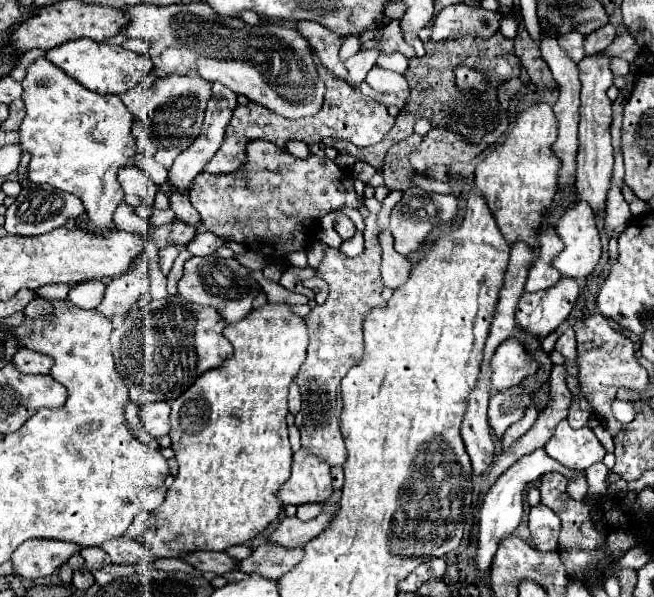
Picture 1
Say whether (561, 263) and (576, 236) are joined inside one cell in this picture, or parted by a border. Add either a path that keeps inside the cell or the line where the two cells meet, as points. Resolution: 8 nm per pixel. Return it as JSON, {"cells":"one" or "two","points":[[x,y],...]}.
{"cells":"one","points":[[577,247]]}

